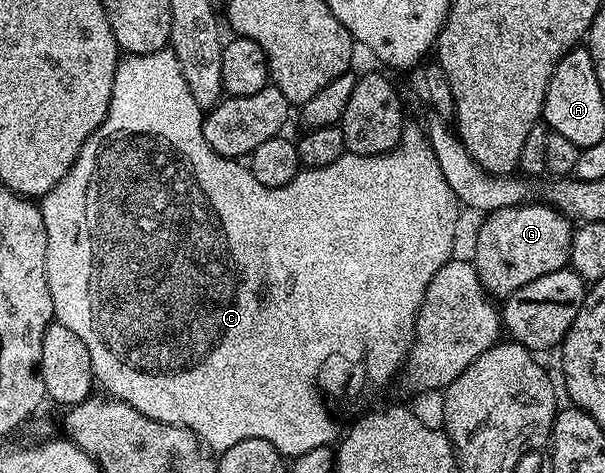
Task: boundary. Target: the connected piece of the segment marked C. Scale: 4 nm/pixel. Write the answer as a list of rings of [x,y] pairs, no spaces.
[[[167,49],[156,53],[148,53],[147,55],[126,55],[119,62],[114,74],[108,113],[104,117],[104,121],[90,134],[88,141],[84,141],[84,145],[80,149],[72,169],[68,169],[66,176],[47,195],[41,196],[40,199],[46,240],[48,241],[46,280],[48,281],[48,289],[54,306],[54,319],[68,329],[72,329],[72,333],[76,333],[76,337],[80,337],[80,341],[84,341],[85,347],[88,348],[88,357],[92,357],[95,380],[100,384],[100,387],[106,390],[103,392],[107,396],[119,399],[121,403],[132,405],[132,409],[136,409],[149,419],[155,419],[168,425],[188,428],[197,439],[202,440],[203,444],[211,452],[221,453],[227,451],[232,449],[232,445],[237,445],[239,441],[248,441],[249,439],[268,441],[283,457],[297,457],[308,453],[308,449],[330,447],[339,438],[340,430],[338,431],[338,423],[334,420],[333,413],[330,412],[329,401],[331,402],[331,400],[328,398],[327,392],[323,391],[316,381],[318,367],[322,367],[322,359],[354,359],[354,363],[358,363],[358,371],[370,371],[370,379],[378,379],[378,383],[382,388],[387,386],[387,383],[382,380],[382,375],[387,375],[390,380],[393,380],[399,374],[400,368],[396,366],[396,359],[390,359],[390,357],[396,355],[398,349],[404,349],[404,345],[400,347],[400,341],[404,343],[406,339],[408,341],[414,340],[416,317],[418,316],[420,305],[424,301],[424,293],[428,289],[428,281],[432,281],[432,277],[436,277],[436,269],[440,269],[440,265],[447,263],[455,254],[454,238],[458,235],[460,204],[457,197],[452,193],[452,189],[448,186],[448,181],[444,181],[444,173],[440,173],[440,165],[436,165],[436,155],[432,153],[430,142],[426,140],[425,130],[421,126],[403,126],[402,139],[397,147],[389,151],[387,155],[351,155],[347,153],[341,155],[336,161],[332,161],[332,165],[307,167],[299,170],[298,175],[292,177],[292,181],[288,185],[269,187],[268,185],[260,185],[260,181],[256,181],[256,177],[252,177],[249,166],[245,162],[226,159],[223,155],[211,149],[208,141],[204,141],[204,133],[202,132],[203,118],[204,109],[200,105],[196,105],[196,97],[192,97],[192,89],[188,89],[188,81],[184,81],[184,73],[180,69],[180,61],[174,56],[173,50]]]

